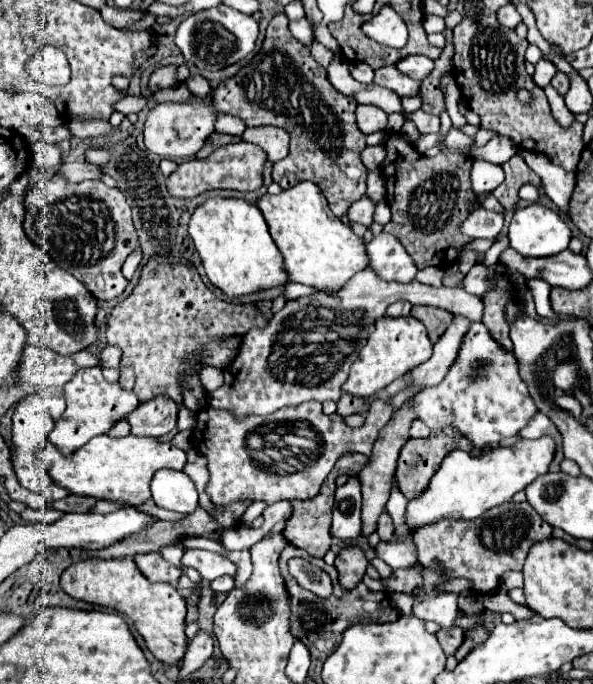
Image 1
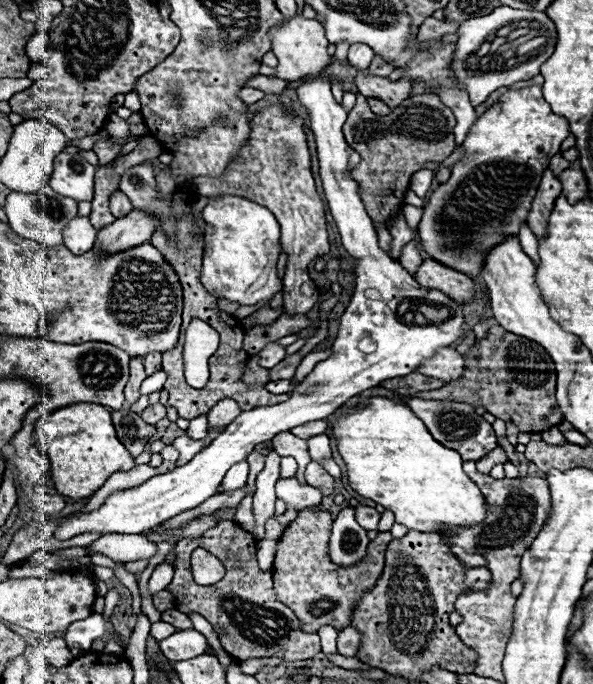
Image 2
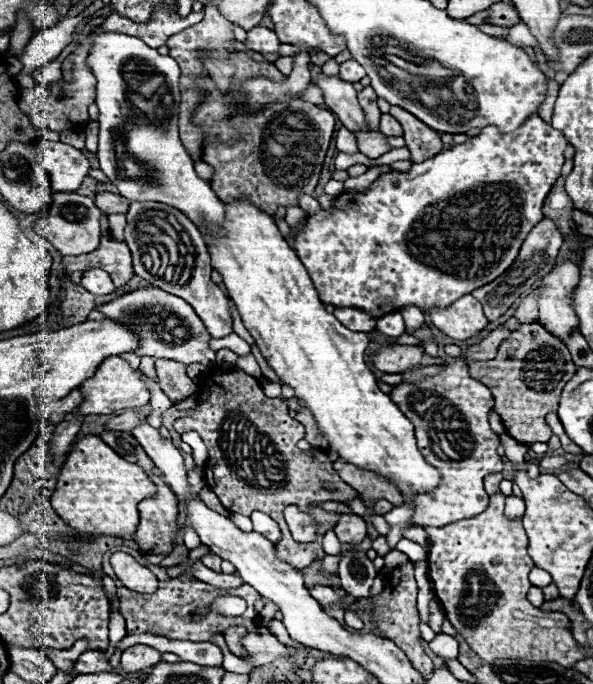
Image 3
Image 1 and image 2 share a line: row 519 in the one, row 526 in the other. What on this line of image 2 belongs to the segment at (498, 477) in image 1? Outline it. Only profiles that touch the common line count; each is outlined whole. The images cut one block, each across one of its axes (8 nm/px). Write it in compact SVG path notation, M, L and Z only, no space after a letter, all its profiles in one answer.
M374 396L366 404L344 410L342 416L330 424L330 434L338 440L338 450L348 468L350 486L360 496L366 496L376 504L382 504L386 510L392 510L396 514L396 522L404 524L408 530L440 532L444 526L474 528L486 518L486 498L462 470L460 454L436 442L422 420L408 406Z

